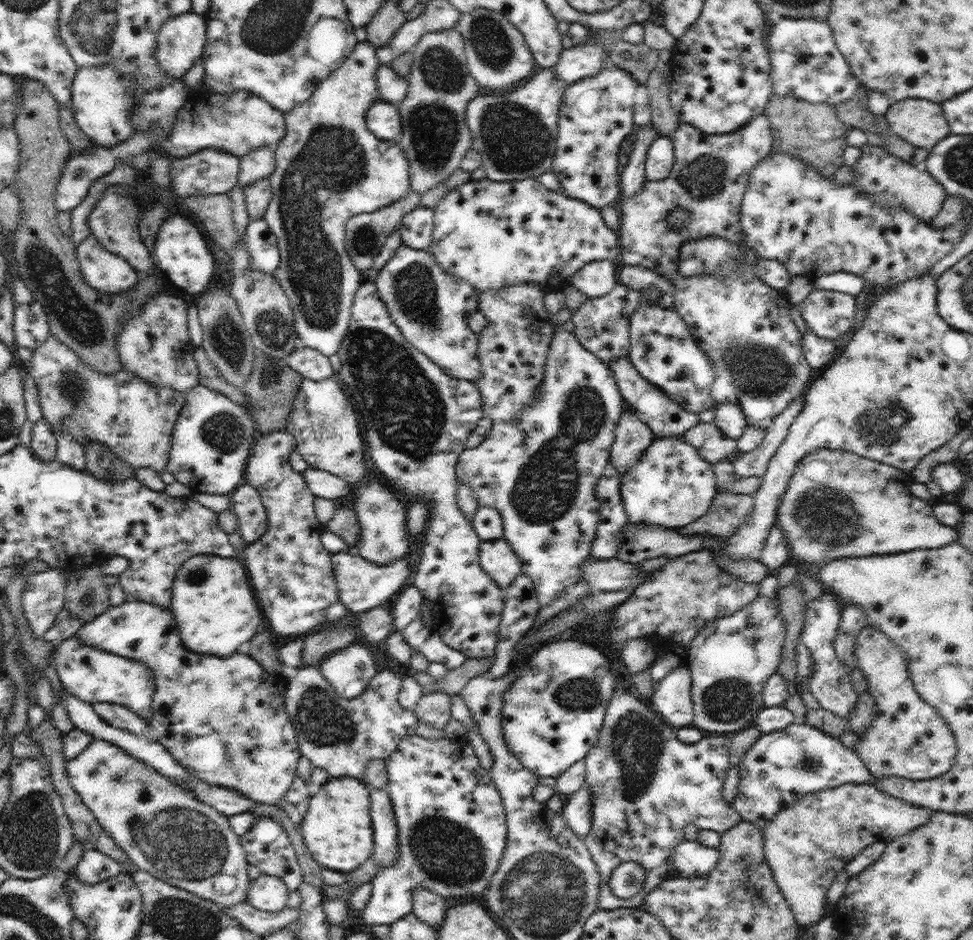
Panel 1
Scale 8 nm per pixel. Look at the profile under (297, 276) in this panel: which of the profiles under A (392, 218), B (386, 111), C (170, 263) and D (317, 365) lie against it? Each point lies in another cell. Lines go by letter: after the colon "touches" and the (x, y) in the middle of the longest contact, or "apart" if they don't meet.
A: touches (361, 213)
B: touches (369, 128)
C: apart
D: touches (315, 349)

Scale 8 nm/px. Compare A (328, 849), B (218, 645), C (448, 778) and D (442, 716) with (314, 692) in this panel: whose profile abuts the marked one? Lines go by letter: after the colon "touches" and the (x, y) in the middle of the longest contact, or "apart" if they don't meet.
A: touches (350, 776)
B: apart
C: touches (397, 744)
D: touches (415, 715)

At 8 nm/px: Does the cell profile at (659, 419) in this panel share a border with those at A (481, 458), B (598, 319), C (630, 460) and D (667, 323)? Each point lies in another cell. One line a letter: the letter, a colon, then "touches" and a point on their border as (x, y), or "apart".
A: touches (616, 383)
B: touches (615, 357)
C: touches (643, 421)
D: touches (659, 387)

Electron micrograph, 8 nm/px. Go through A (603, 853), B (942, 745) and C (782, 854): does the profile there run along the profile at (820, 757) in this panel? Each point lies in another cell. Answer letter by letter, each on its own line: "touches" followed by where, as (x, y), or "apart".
A: touches (736, 811)
B: touches (865, 765)
C: touches (815, 791)

